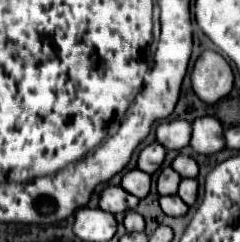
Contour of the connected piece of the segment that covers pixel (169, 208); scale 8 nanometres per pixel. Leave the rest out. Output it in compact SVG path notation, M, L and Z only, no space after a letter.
M161 196L159 204L167 216L185 216L189 212L189 206L179 196Z

